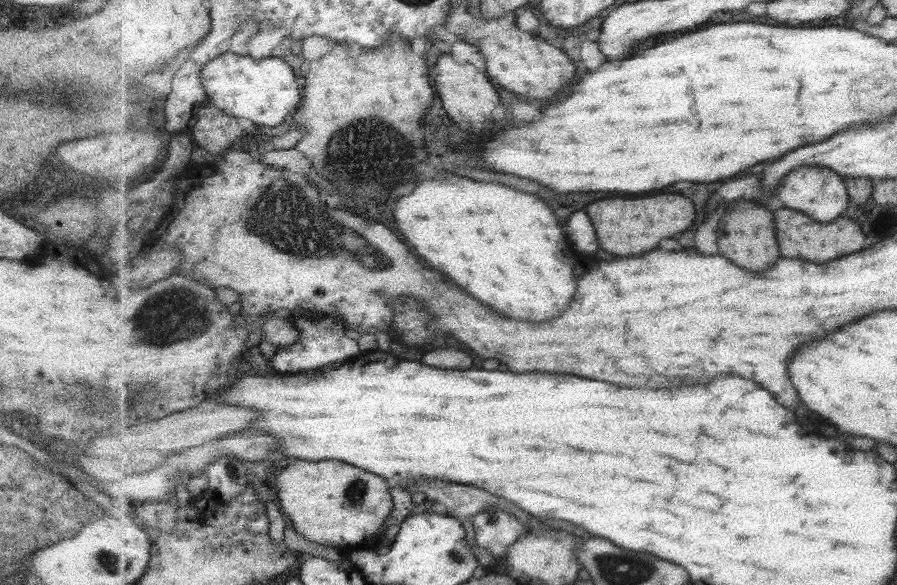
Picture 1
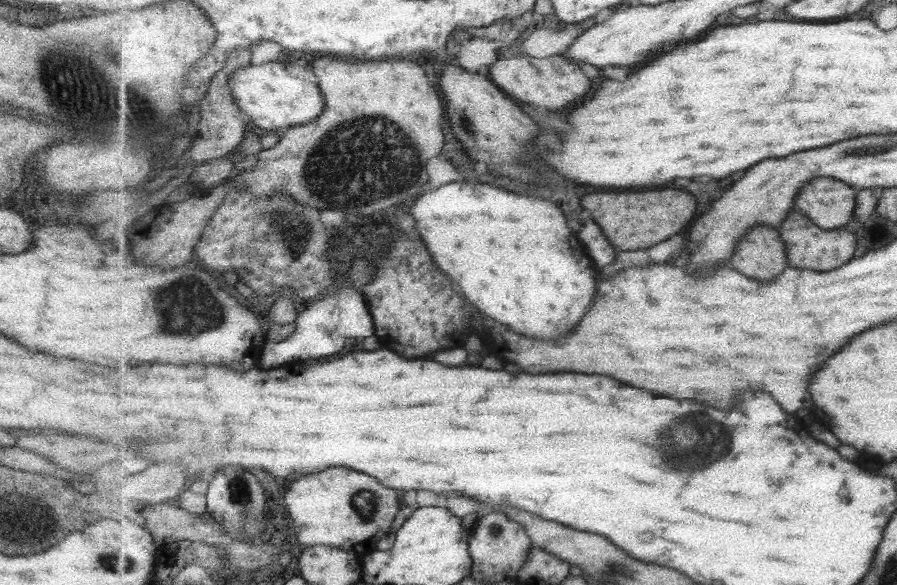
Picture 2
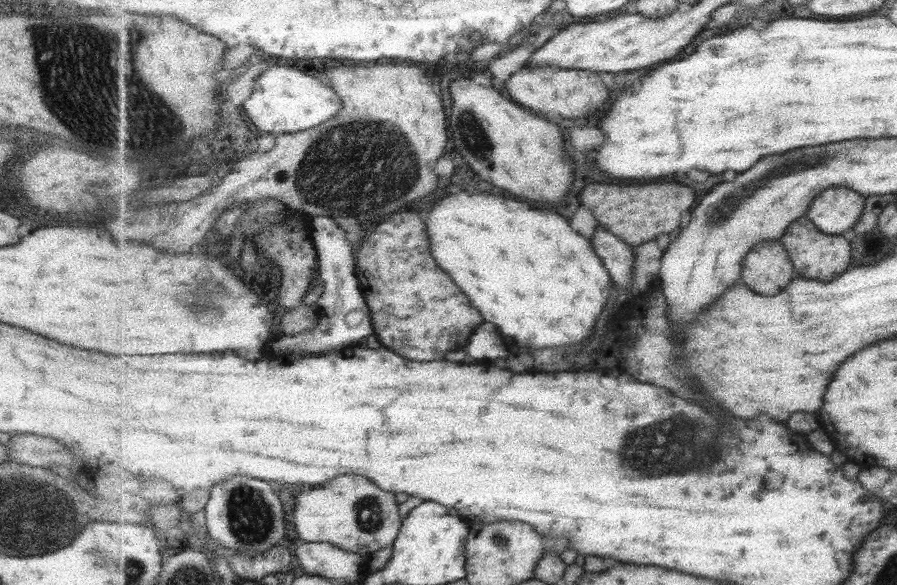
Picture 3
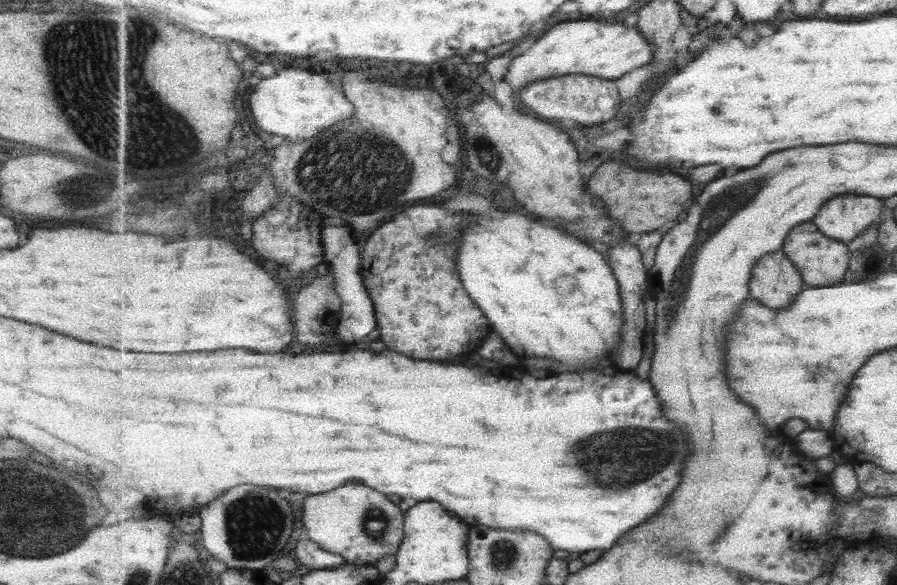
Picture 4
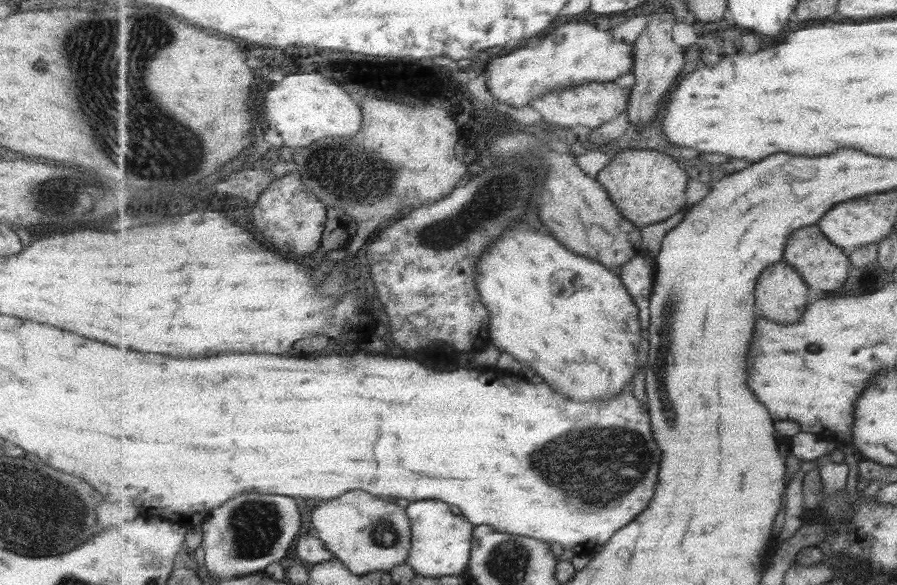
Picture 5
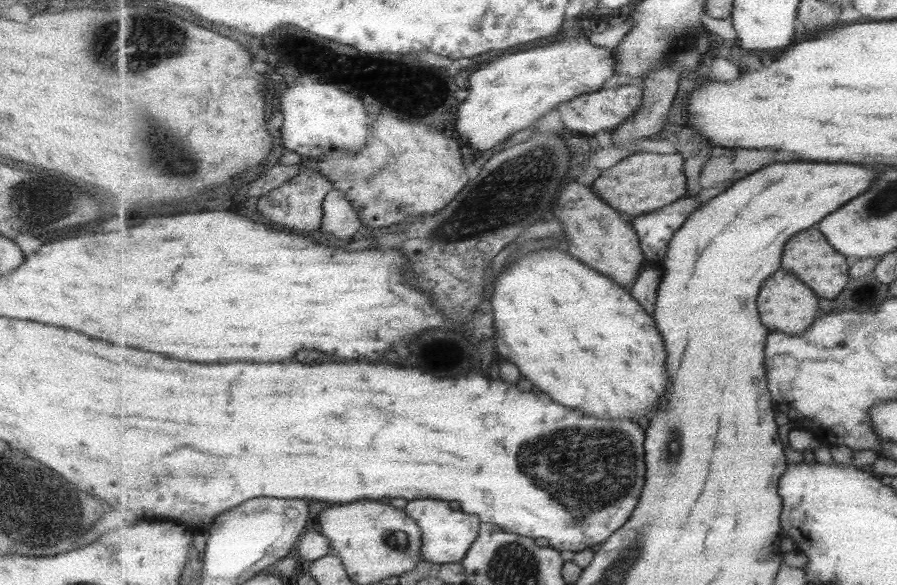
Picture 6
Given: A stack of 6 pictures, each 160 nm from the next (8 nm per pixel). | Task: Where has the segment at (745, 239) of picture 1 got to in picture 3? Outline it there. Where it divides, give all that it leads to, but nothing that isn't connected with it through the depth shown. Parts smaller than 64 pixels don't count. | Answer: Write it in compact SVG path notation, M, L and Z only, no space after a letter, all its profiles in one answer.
M763 242L745 259L745 284L757 294L777 296L796 275L796 267L781 242Z

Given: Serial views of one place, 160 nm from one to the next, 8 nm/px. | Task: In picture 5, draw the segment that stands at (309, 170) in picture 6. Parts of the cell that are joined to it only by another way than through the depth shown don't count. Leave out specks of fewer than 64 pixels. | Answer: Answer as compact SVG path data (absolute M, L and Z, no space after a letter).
M297 168L283 178L275 179L252 210L257 230L267 238L267 242L273 244L275 250L281 250L279 254L285 252L291 258L303 258L321 250L319 246L322 246L328 221L328 206L303 182Z

